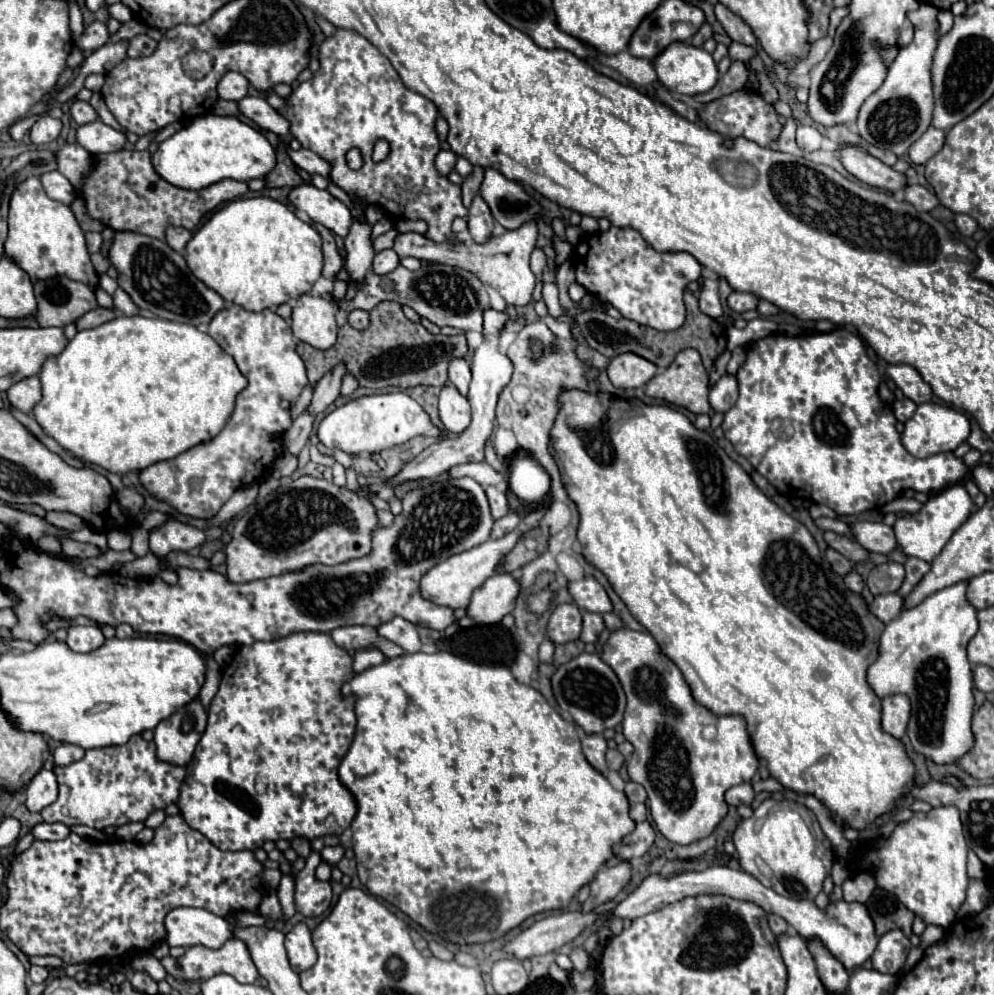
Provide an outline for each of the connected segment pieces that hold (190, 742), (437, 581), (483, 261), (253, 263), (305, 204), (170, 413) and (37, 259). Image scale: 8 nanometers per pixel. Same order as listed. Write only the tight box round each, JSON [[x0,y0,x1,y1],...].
[[154,701,206,767],[420,531,520,609],[394,223,538,305],[186,197,322,311],[290,185,352,237],[34,315,246,475],[4,177,98,289]]

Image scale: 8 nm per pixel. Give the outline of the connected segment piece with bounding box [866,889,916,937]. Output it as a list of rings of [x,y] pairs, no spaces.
[[[876,889],[874,895],[868,899],[866,907],[870,911],[870,917],[874,919],[878,937],[892,929],[900,929],[910,937],[912,921],[916,915],[910,909],[906,909],[894,895],[884,891],[880,893],[880,889]]]

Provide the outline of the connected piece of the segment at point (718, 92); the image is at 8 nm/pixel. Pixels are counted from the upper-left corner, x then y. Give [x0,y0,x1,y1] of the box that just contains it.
[694,61,750,103]

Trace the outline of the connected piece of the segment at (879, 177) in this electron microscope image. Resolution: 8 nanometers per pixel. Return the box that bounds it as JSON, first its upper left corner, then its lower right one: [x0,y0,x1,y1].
[836,145,906,189]

